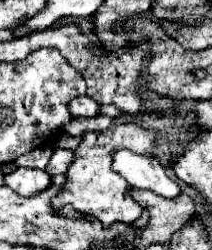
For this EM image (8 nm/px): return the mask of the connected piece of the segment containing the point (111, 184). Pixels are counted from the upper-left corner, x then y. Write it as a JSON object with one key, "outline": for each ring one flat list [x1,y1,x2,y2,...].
{"outline":[[138,124,112,126,104,132,84,132,80,144,74,148,74,160,66,170,66,182,62,184,62,190,52,198,54,214,62,214,64,206,72,206,76,212,100,220,106,228,114,222,132,224,134,220,138,220,142,208,132,198,128,198,128,182,120,174,110,170,112,154,122,148,128,148,132,152,154,154,158,142,150,130,144,130]]}

